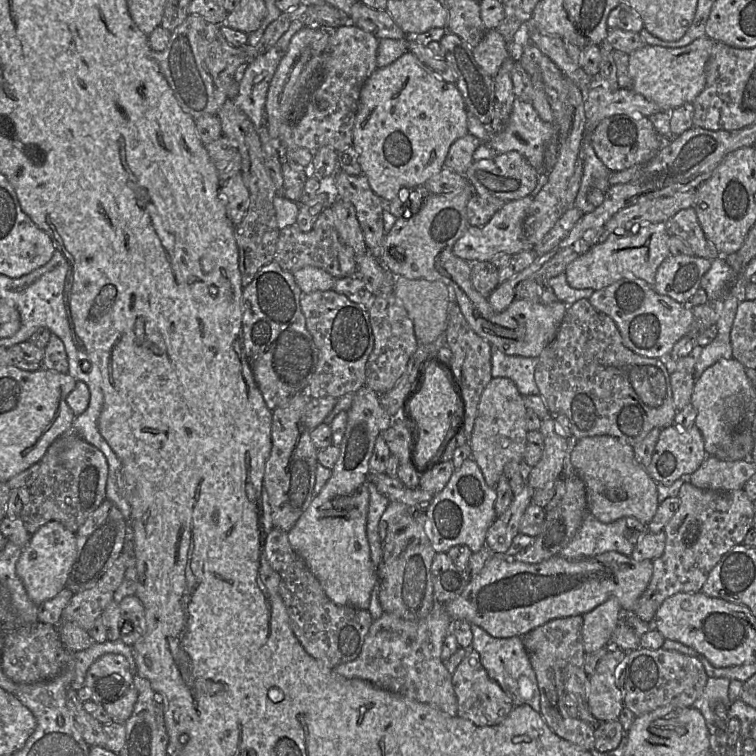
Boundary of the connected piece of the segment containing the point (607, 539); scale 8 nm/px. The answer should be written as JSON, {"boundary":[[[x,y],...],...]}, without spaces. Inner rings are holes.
{"boundary":[[[588,511],[578,532],[559,556],[577,560],[610,551],[630,556],[635,545],[624,537],[625,525],[625,518],[602,523]]]}

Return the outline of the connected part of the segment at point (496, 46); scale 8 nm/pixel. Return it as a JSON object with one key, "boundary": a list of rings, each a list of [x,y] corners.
{"boundary":[[[490,29],[479,44],[472,48],[472,53],[479,66],[494,77],[508,56],[508,43],[497,29]]]}

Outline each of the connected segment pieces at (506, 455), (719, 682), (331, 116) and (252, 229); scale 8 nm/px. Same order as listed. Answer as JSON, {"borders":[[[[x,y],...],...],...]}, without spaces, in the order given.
{"borders":[[[[493,378],[482,393],[469,444],[472,448],[471,458],[479,466],[489,487],[496,487],[507,463],[523,462],[528,432],[526,410],[523,395],[508,378]]],[[[709,677],[702,695],[693,703],[692,707],[698,709],[709,725],[714,725],[719,718],[714,713],[714,706],[717,702],[724,704],[726,709],[730,704],[740,698],[743,682],[729,680],[728,678]]],[[[349,22],[332,31],[327,47],[321,54],[311,57],[283,105],[279,126],[279,139],[282,149],[303,147],[314,154],[324,146],[333,148],[337,153],[353,147],[353,127],[360,91],[369,76],[378,69],[377,50],[379,41],[373,34]]],[[[231,99],[225,101],[218,111],[217,117],[221,122],[223,134],[232,141],[241,154],[241,176],[250,193],[248,211],[243,220],[234,227],[234,235],[239,250],[241,284],[244,289],[252,282],[263,266],[274,261],[280,231],[274,208],[274,198],[277,192],[265,165],[258,130],[251,120]]]]}

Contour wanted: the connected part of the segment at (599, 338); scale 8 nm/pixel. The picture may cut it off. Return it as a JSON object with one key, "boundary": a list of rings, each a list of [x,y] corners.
{"boundary":[[[580,299],[567,307],[554,339],[538,357],[534,379],[550,414],[567,416],[571,433],[578,439],[609,435],[634,447],[654,428],[674,424],[677,410],[663,360],[641,356],[624,346],[614,321],[591,306],[589,299]]]}

